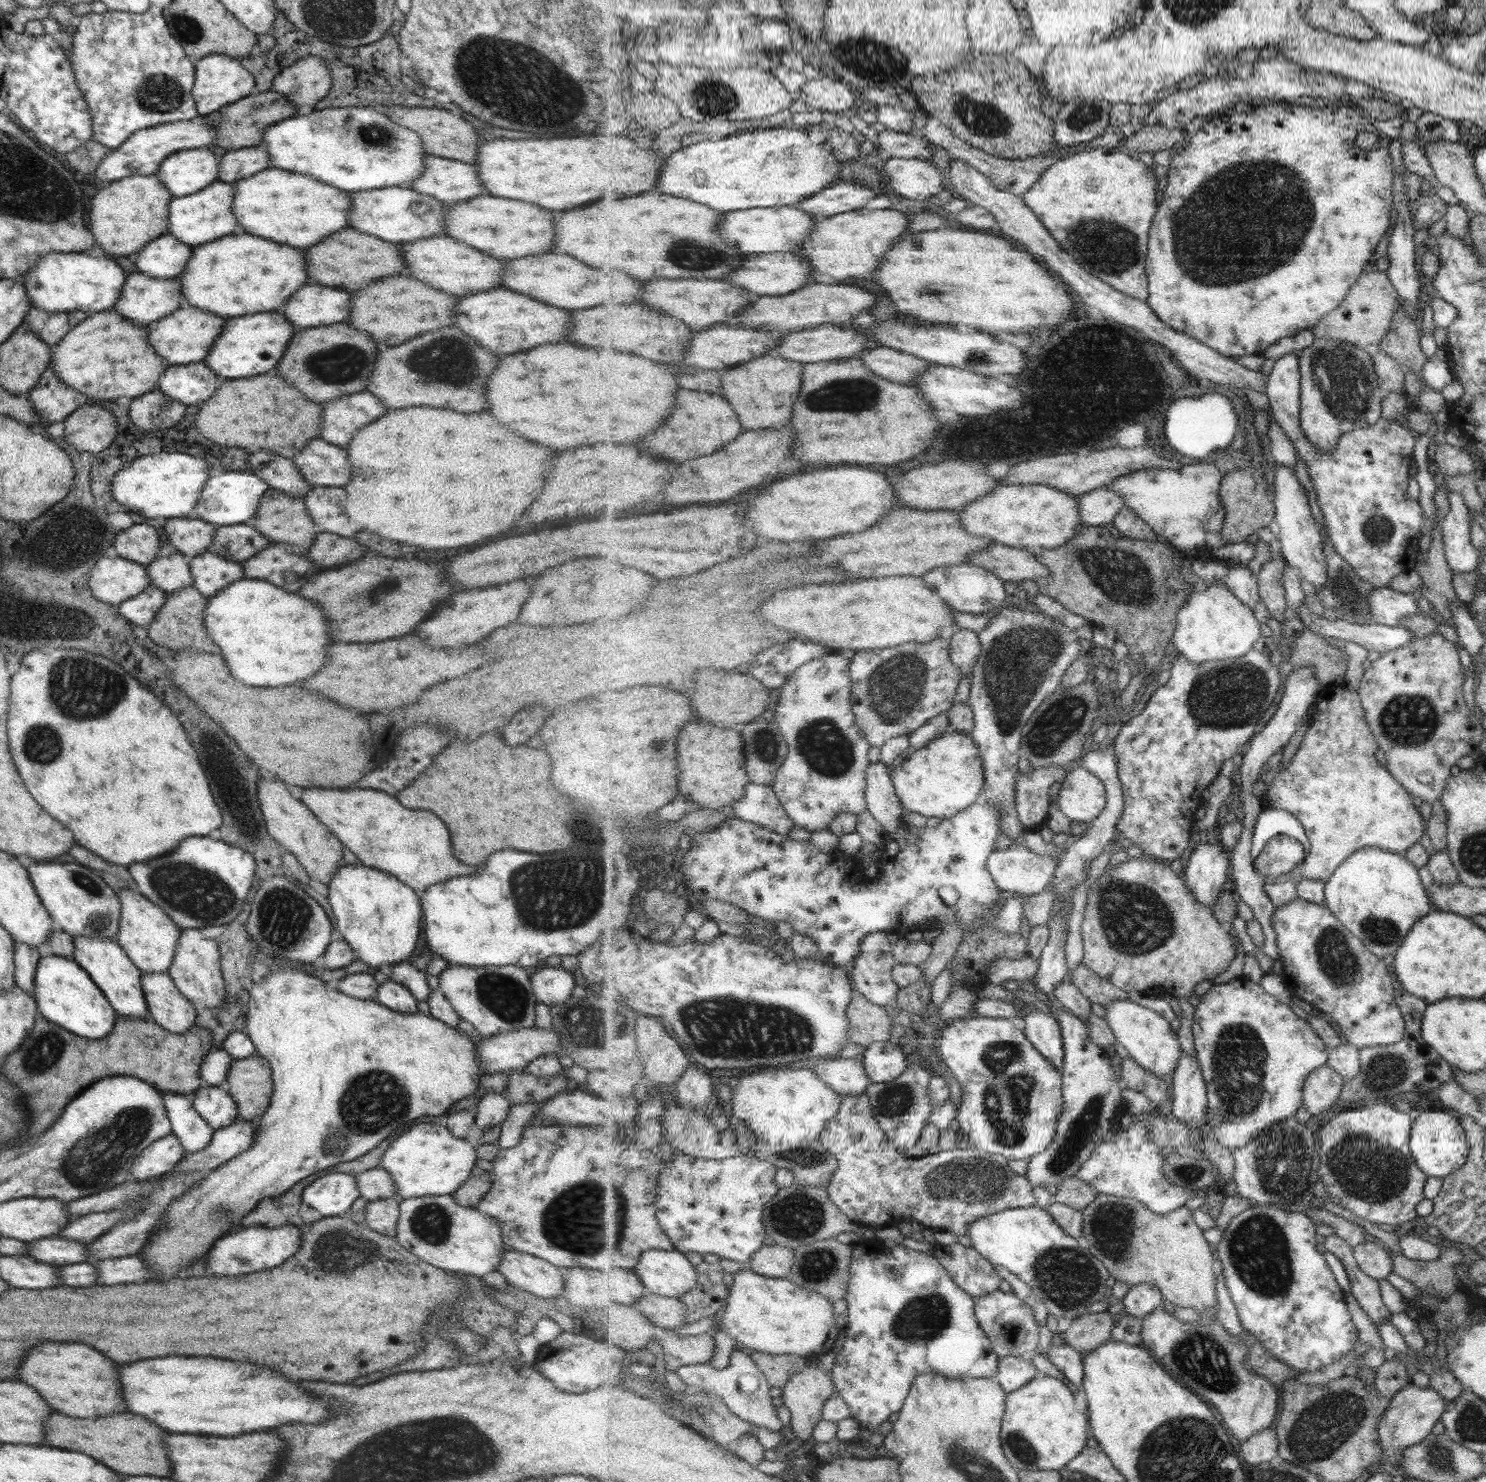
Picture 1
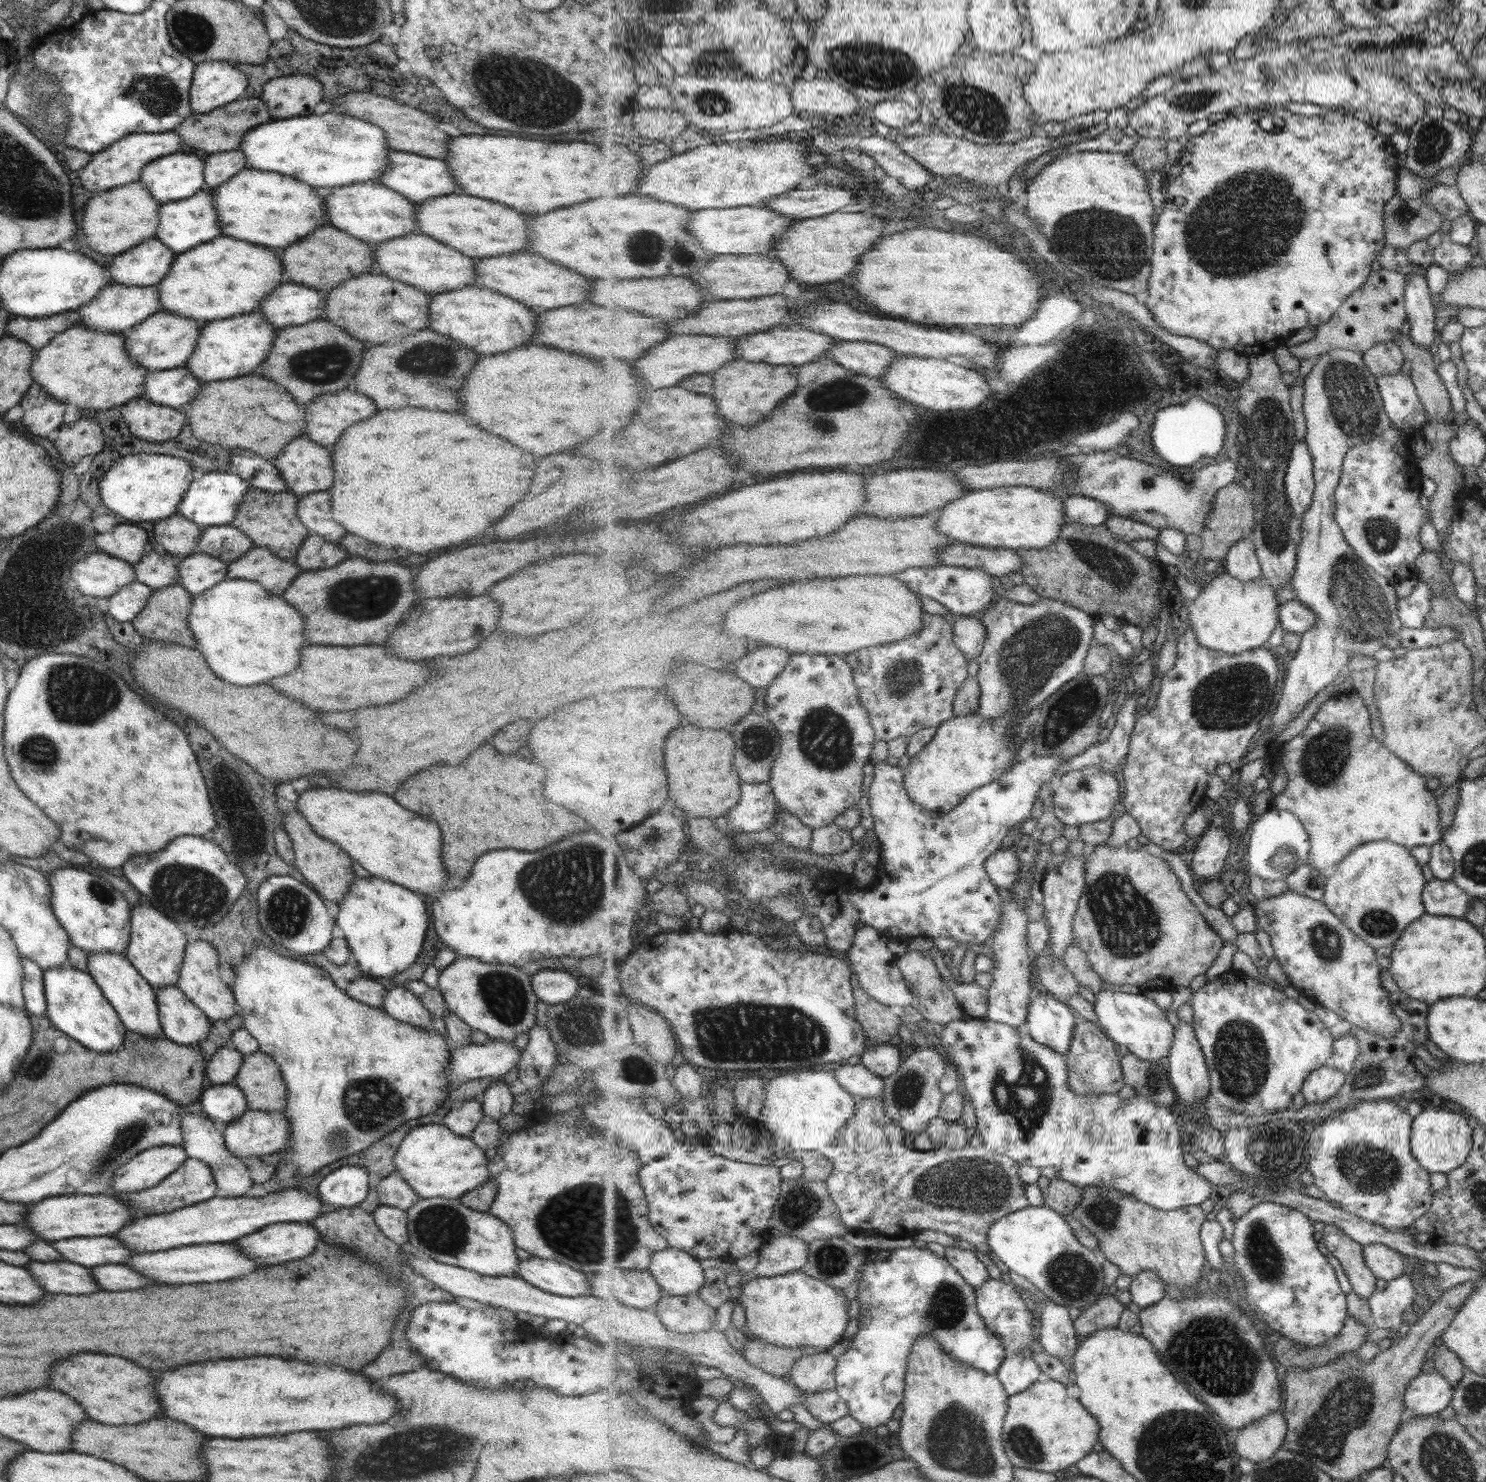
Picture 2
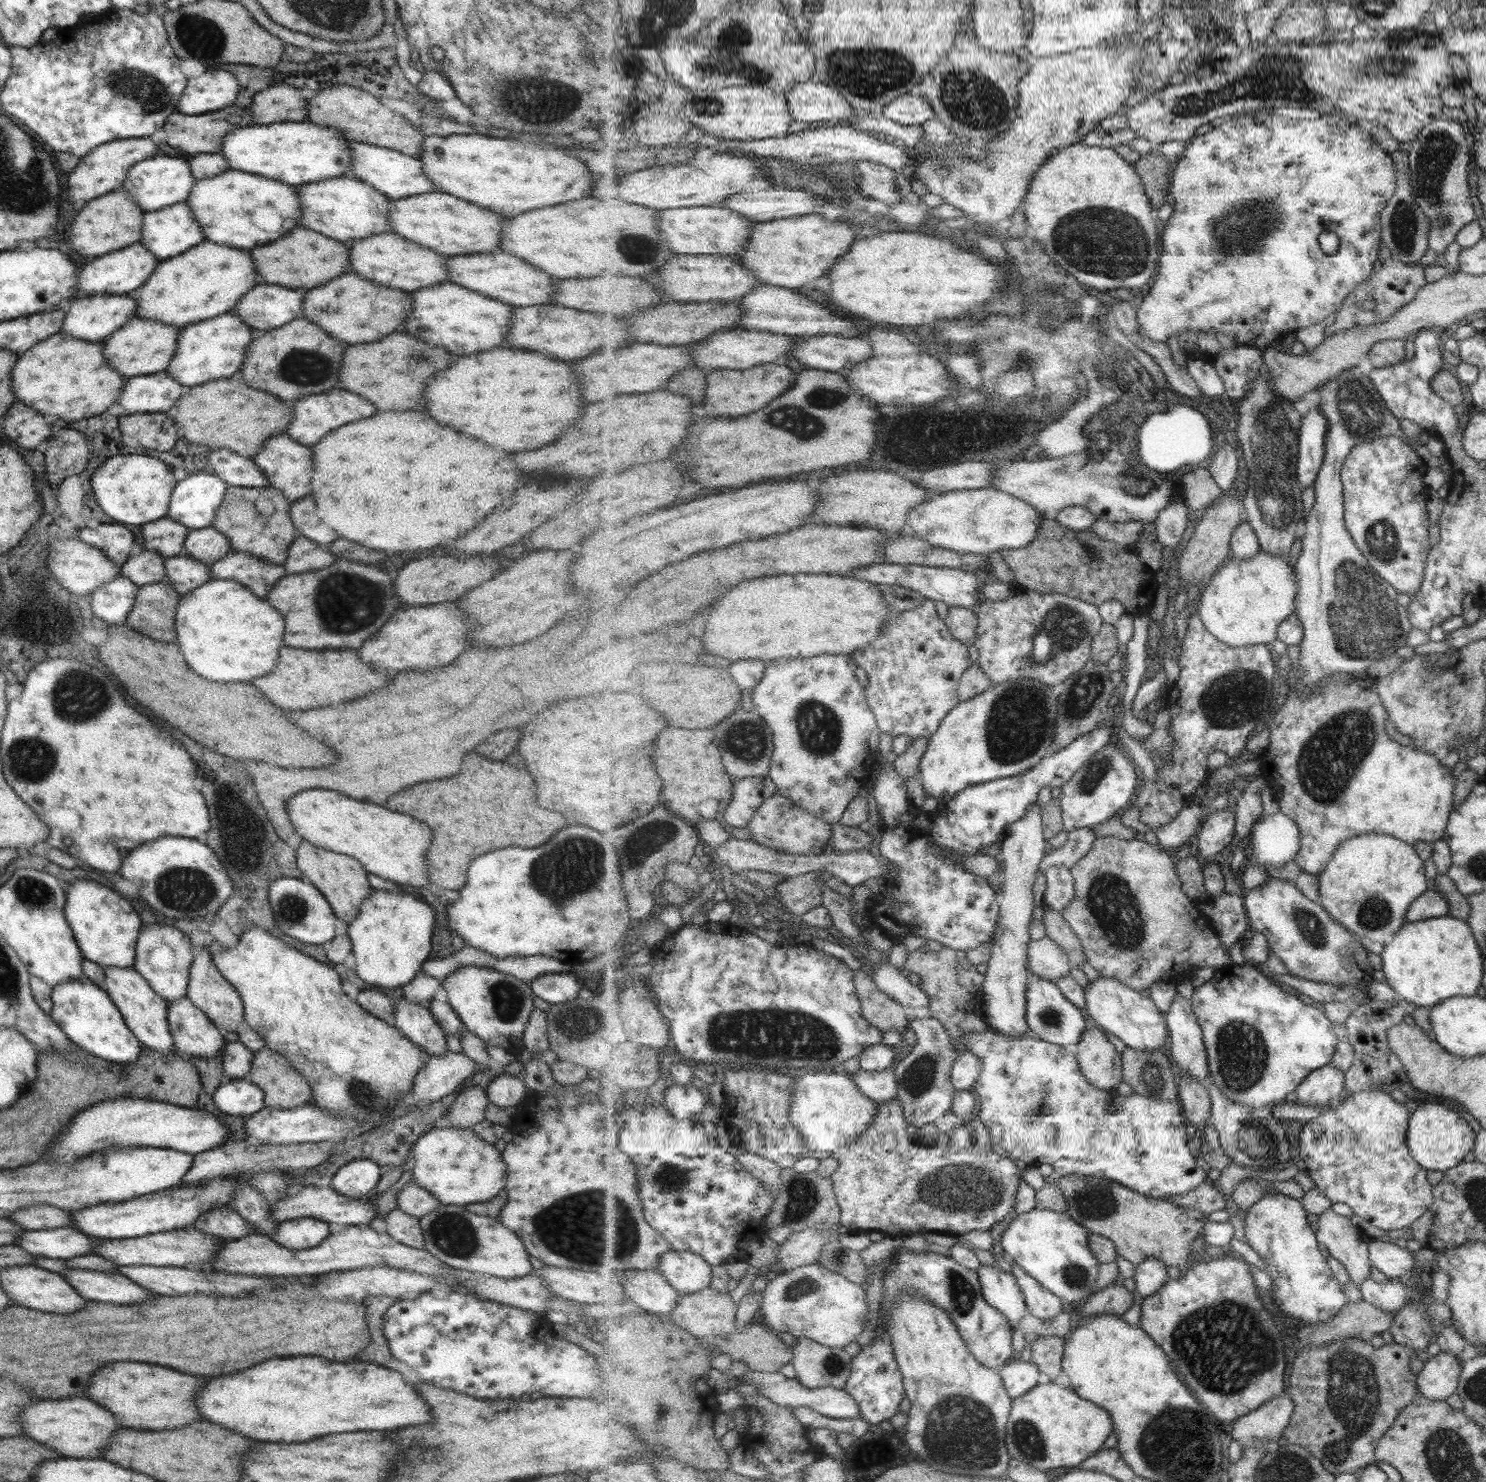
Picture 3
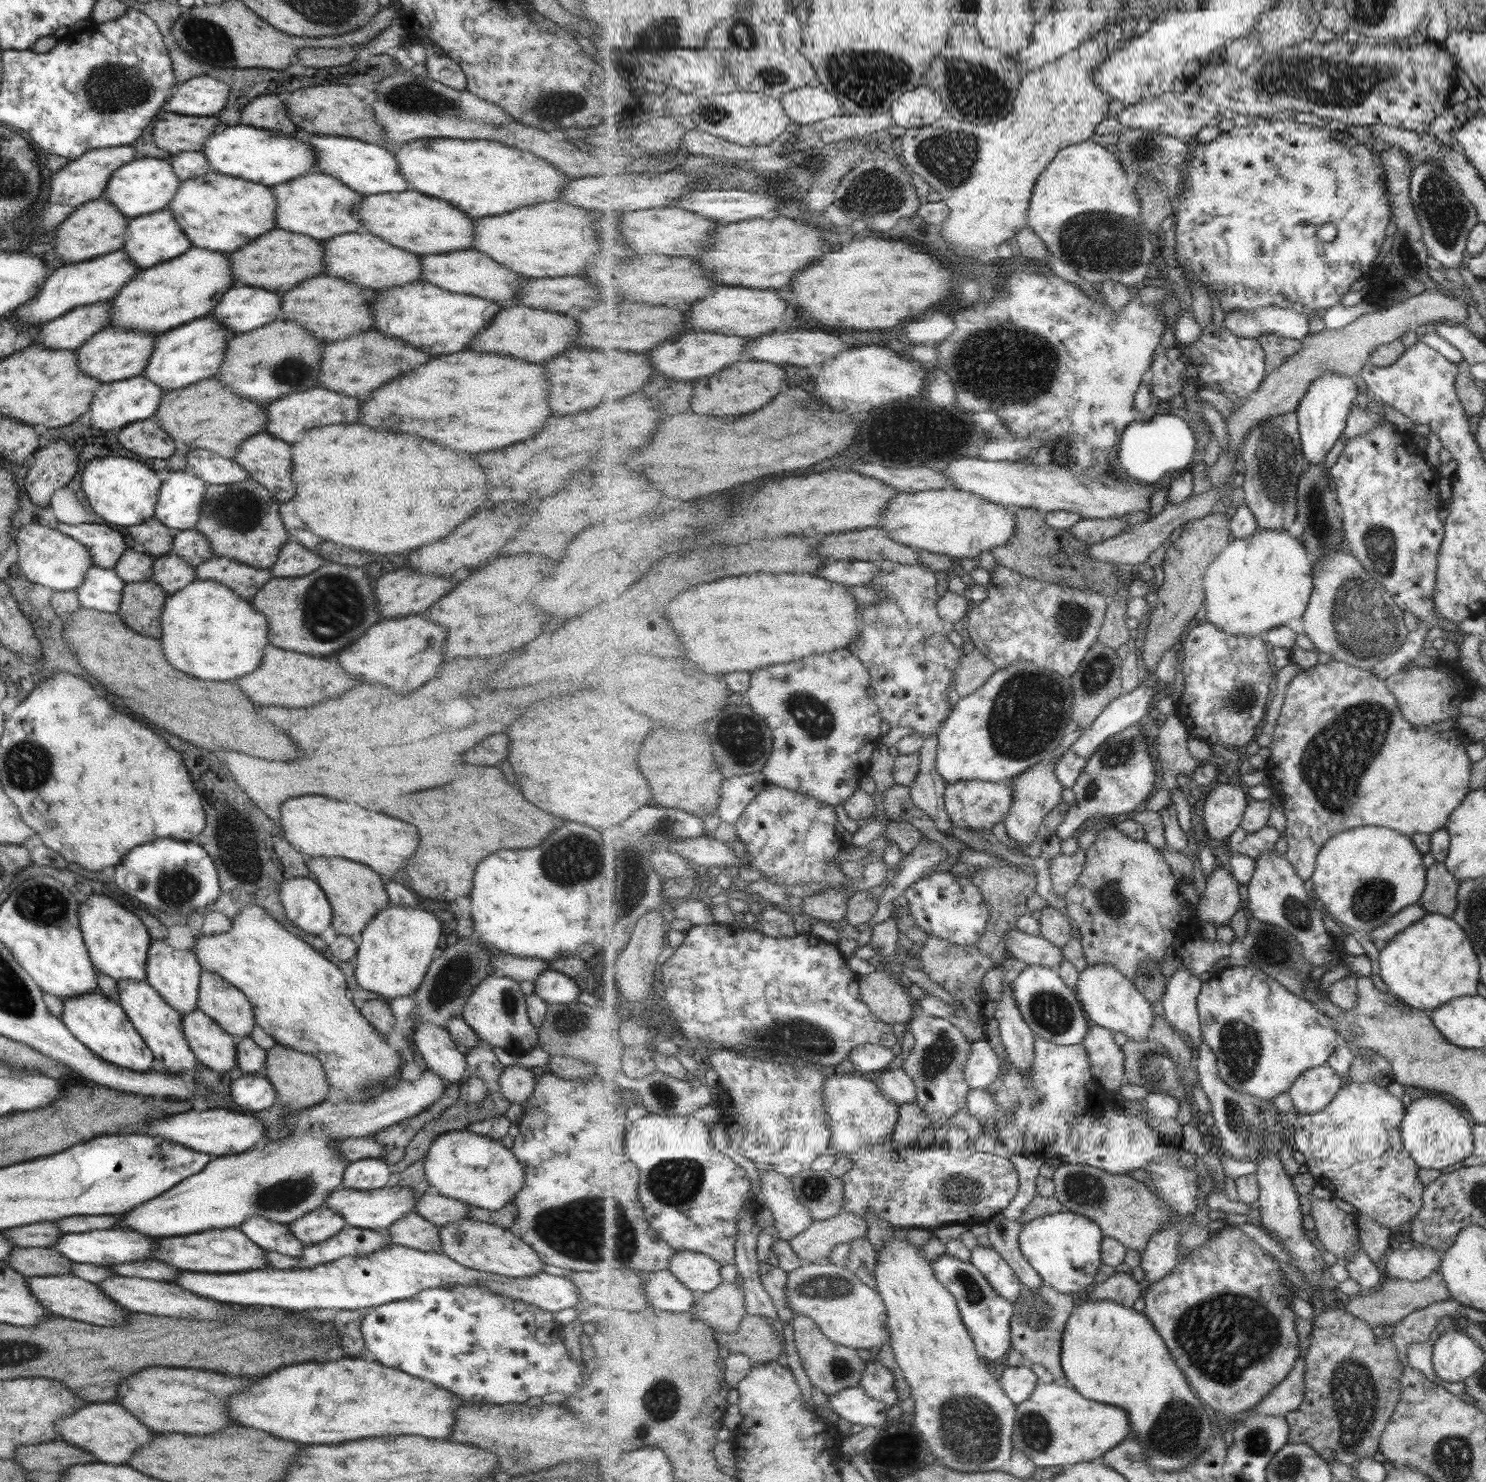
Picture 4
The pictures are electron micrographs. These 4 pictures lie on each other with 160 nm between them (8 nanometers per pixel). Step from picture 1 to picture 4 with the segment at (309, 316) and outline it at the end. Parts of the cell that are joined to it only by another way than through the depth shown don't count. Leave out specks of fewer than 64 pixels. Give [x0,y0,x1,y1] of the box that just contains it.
[209,285,281,333]

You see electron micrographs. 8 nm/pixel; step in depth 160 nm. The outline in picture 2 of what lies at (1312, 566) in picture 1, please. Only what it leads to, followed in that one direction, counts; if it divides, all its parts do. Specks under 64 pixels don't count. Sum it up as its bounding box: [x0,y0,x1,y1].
[1285,439,1316,527]

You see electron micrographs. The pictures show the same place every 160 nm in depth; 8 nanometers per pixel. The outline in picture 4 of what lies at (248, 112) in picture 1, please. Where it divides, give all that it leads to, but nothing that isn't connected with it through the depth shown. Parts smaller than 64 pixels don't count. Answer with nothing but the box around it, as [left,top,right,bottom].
[151,112,222,156]

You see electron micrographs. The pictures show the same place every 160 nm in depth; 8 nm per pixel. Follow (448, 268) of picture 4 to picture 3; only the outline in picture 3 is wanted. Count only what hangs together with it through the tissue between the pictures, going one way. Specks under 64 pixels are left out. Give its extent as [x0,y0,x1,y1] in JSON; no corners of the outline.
[447,253,555,307]

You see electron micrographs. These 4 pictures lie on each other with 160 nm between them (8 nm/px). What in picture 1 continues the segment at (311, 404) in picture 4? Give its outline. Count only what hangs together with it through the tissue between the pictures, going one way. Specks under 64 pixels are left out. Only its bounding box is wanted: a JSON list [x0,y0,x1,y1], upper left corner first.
[321,392,385,449]

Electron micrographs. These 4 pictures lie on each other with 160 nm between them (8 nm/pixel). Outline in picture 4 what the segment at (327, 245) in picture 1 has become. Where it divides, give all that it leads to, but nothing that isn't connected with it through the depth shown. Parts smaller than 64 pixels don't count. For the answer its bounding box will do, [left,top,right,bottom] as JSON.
[229,230,325,292]

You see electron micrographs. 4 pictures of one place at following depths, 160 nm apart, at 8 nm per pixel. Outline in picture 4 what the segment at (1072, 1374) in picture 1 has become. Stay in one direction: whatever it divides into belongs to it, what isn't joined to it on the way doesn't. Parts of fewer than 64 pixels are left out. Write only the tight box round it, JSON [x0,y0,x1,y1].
[988,1213,1044,1290]

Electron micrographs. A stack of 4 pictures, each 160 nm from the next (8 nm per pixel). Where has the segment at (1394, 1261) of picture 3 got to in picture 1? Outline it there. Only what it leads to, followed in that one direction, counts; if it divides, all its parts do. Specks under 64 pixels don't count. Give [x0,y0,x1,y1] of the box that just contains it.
[1354,1239,1393,1280]

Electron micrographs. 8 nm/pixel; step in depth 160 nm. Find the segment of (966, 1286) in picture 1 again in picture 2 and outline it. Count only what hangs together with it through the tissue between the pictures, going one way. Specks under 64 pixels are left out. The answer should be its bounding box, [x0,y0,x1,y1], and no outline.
[944,1247,990,1290]

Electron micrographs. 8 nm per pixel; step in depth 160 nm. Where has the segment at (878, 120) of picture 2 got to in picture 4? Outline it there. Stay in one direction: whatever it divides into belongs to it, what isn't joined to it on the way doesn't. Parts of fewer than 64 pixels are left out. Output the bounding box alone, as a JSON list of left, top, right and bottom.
[890,86,945,130]

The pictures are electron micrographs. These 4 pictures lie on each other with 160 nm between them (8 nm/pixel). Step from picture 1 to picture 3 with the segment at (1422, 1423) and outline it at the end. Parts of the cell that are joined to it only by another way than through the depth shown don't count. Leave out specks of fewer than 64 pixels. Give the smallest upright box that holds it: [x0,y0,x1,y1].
[1417,1351,1461,1400]

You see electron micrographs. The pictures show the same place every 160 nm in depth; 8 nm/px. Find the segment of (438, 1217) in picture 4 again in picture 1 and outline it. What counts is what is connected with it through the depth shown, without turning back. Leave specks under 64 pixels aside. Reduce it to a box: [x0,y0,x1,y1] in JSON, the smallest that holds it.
[354,1166,396,1200]

